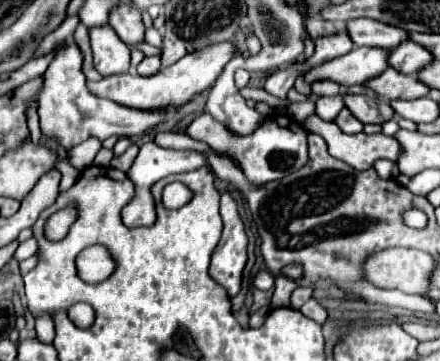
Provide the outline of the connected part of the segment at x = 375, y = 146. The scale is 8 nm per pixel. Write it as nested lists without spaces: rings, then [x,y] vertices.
[[[316,114],[304,122],[304,128],[320,134],[328,144],[330,156],[346,162],[354,170],[368,170],[376,160],[396,160],[396,154],[400,154],[400,144],[396,138],[364,132],[344,134],[334,122],[326,122]]]

